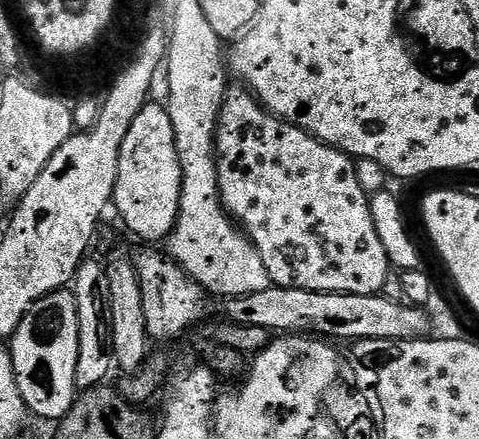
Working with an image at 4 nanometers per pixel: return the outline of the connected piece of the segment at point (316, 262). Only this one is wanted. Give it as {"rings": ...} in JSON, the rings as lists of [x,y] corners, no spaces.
{"rings":[[[236,88],[226,92],[217,120],[217,186],[225,212],[259,251],[270,282],[316,293],[380,294],[391,266],[383,243],[379,243],[369,206],[371,197],[359,183],[354,158],[324,145],[298,125],[279,120],[274,113],[268,113],[248,89]]]}

